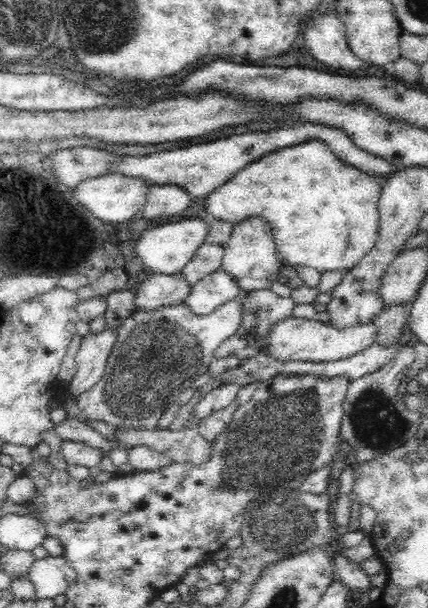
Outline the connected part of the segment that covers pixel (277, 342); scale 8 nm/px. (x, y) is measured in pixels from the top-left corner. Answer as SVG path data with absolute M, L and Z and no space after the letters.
M291 316L287 319L281 319L281 321L277 321L275 325L269 327L267 341L265 341L262 351L269 358L279 360L279 362L337 361L355 356L356 353L362 352L363 349L373 345L376 342L377 332L378 329L373 321L339 329L330 323L324 324L317 320Z

